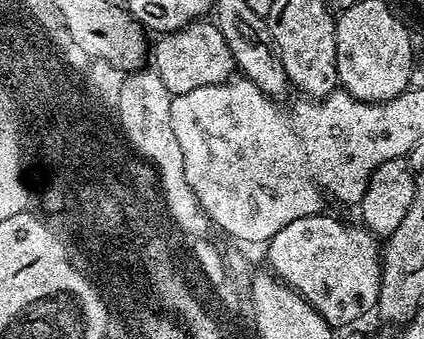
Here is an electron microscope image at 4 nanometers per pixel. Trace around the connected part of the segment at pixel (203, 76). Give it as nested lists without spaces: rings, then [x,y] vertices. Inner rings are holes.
[[[203,18],[175,32],[159,35],[152,44],[152,68],[160,82],[169,90],[171,97],[188,94],[200,86],[216,86],[235,75],[232,50],[224,42],[224,34],[209,19]]]

